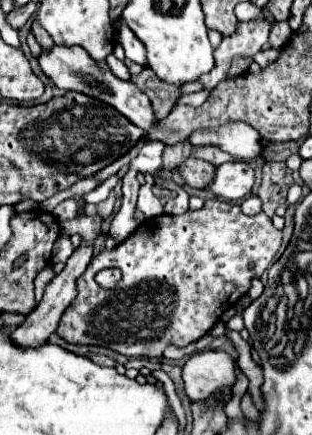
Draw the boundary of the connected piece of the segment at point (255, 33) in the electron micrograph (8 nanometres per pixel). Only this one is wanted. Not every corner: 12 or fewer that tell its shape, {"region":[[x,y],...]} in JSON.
{"region":[[267,20],[241,22],[215,50],[203,90],[227,80],[237,56],[253,58],[267,42]]}

